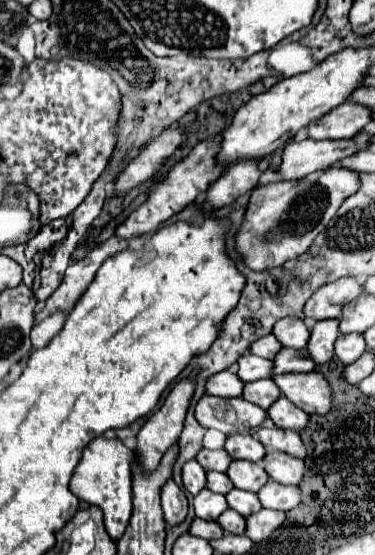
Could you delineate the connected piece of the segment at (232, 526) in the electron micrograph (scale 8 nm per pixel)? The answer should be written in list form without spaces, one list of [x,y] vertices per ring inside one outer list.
[[[227,509],[223,515],[219,515],[217,523],[221,523],[221,527],[227,531],[227,533],[233,533],[233,535],[243,535],[245,533],[245,517],[239,515],[237,511],[233,509]]]

